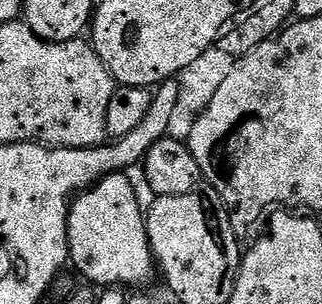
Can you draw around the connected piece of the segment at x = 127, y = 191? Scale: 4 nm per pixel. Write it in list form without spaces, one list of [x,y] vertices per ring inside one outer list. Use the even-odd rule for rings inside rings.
[[[122,172],[107,174],[85,192],[79,193],[73,199],[70,218],[66,221],[70,245],[69,265],[75,266],[88,281],[95,282],[90,284],[98,288],[142,288],[142,285],[156,274],[156,259],[150,251],[144,206],[138,203],[138,194],[126,176]]]

